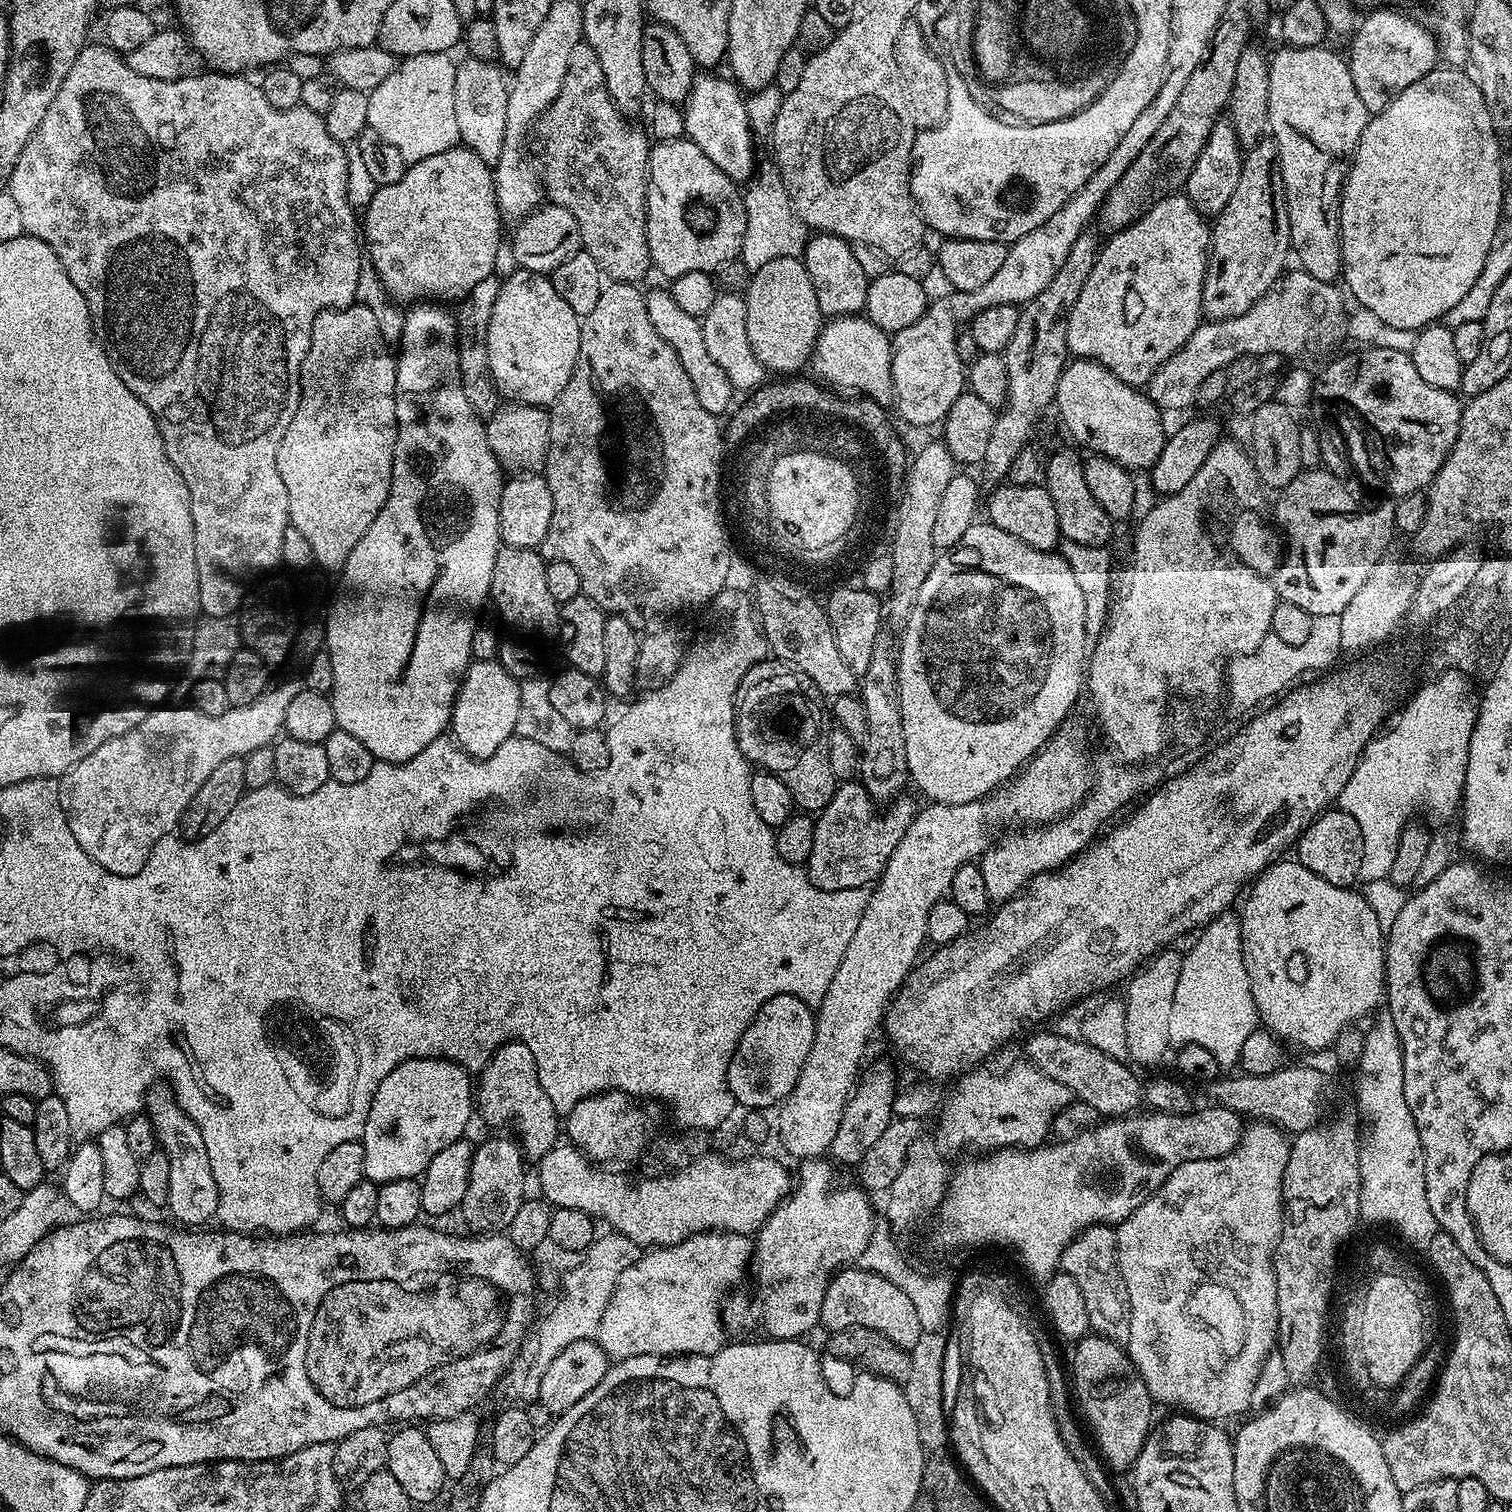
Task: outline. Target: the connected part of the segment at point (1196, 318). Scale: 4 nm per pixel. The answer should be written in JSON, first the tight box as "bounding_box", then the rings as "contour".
{"bounding_box":[1066,194,1210,388],"contour":[[[1173,194],[1162,198],[1150,210],[1146,210],[1128,228],[1123,228],[1121,232],[1109,235],[1106,243],[1101,247],[1098,258],[1094,262],[1094,270],[1086,278],[1086,286],[1082,286],[1082,294],[1078,294],[1078,302],[1068,315],[1068,325],[1066,326],[1066,342],[1068,351],[1073,357],[1082,360],[1093,360],[1098,362],[1106,370],[1110,370],[1122,382],[1126,382],[1132,388],[1140,388],[1147,385],[1155,372],[1169,360],[1181,346],[1194,334],[1194,330],[1202,323],[1202,286],[1204,285],[1204,275],[1208,269],[1208,250],[1210,247],[1210,224],[1206,217],[1188,201],[1187,195]]]}

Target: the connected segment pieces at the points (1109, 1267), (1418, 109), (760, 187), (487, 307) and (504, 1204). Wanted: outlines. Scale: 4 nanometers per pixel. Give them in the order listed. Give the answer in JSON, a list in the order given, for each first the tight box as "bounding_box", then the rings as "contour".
[{"bounding_box":[1060,1224,1130,1342],"contour":[[[1107,1224],[1084,1228],[1072,1239],[1070,1246],[1064,1248],[1060,1268],[1070,1274],[1082,1289],[1091,1331],[1110,1340],[1126,1342],[1130,1338],[1130,1294],[1126,1294],[1126,1282],[1118,1262],[1116,1231]]]},{"bounding_box":[1340,66,1505,332],"contour":[[[1437,66],[1430,74],[1418,78],[1414,86],[1406,86],[1402,94],[1394,97],[1381,112],[1369,119],[1366,130],[1360,135],[1356,147],[1356,155],[1350,161],[1348,175],[1344,181],[1344,190],[1340,194],[1340,249],[1342,250],[1343,283],[1348,283],[1347,291],[1368,312],[1373,312],[1386,328],[1410,330],[1416,332],[1430,324],[1443,321],[1444,315],[1454,306],[1458,306],[1461,298],[1466,298],[1470,286],[1478,282],[1478,274],[1482,274],[1482,266],[1486,266],[1486,258],[1497,243],[1496,231],[1500,228],[1503,206],[1503,174],[1505,161],[1500,161],[1500,140],[1496,128],[1492,125],[1490,110],[1482,98],[1482,90],[1478,90],[1475,79],[1467,71],[1456,66]]]},{"bounding_box":[739,162,806,273],"contour":[[[772,162],[763,168],[764,165],[753,175],[747,185],[748,192],[746,188],[743,193],[748,229],[740,247],[739,259],[744,261],[749,273],[766,266],[766,262],[774,262],[774,258],[803,257],[806,243],[806,226],[790,202],[790,194],[782,182],[780,171]]]},{"bounding_box":[456,275,501,418],"contour":[[[495,275],[482,278],[470,294],[466,294],[459,301],[458,315],[456,316],[456,345],[460,359],[460,381],[464,387],[466,398],[470,398],[470,406],[481,418],[487,418],[496,413],[498,407],[498,393],[496,383],[492,381],[490,358],[486,350],[486,334],[490,326],[490,314],[494,310],[494,302],[500,293],[501,281]]]},{"bounding_box":[458,1134,526,1234],"contour":[[[496,1134],[493,1140],[484,1140],[475,1145],[472,1153],[472,1165],[470,1166],[470,1182],[466,1186],[466,1198],[462,1198],[458,1209],[459,1215],[464,1215],[464,1220],[469,1224],[471,1231],[476,1234],[500,1234],[507,1229],[510,1222],[514,1222],[514,1214],[518,1206],[526,1198],[524,1192],[524,1164],[525,1157],[522,1149],[515,1139],[507,1140],[507,1135]]]}]

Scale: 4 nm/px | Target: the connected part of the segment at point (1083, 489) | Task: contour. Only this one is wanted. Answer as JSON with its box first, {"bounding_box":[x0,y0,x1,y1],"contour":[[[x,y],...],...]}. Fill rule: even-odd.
{"bounding_box":[1043,447,1114,548],"contour":[[[1075,447],[1072,448],[1056,448],[1049,456],[1046,456],[1043,487],[1047,488],[1050,498],[1054,498],[1054,511],[1058,514],[1058,530],[1061,537],[1069,539],[1071,542],[1078,542],[1079,545],[1103,548],[1111,545],[1114,522],[1110,518],[1110,514],[1106,514],[1106,510],[1102,510],[1102,506],[1098,506],[1094,494],[1090,494],[1090,486],[1086,486],[1084,460],[1082,456],[1079,456],[1081,453]]]}

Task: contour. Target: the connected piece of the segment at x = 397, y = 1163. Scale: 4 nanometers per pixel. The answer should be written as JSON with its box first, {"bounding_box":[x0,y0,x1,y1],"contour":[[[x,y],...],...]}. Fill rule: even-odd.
{"bounding_box":[362,1056,474,1186],"contour":[[[434,1056],[394,1066],[382,1078],[366,1118],[362,1137],[365,1177],[377,1186],[423,1177],[430,1158],[461,1139],[472,1116],[474,1120],[474,1080],[468,1076],[469,1069]]]}

